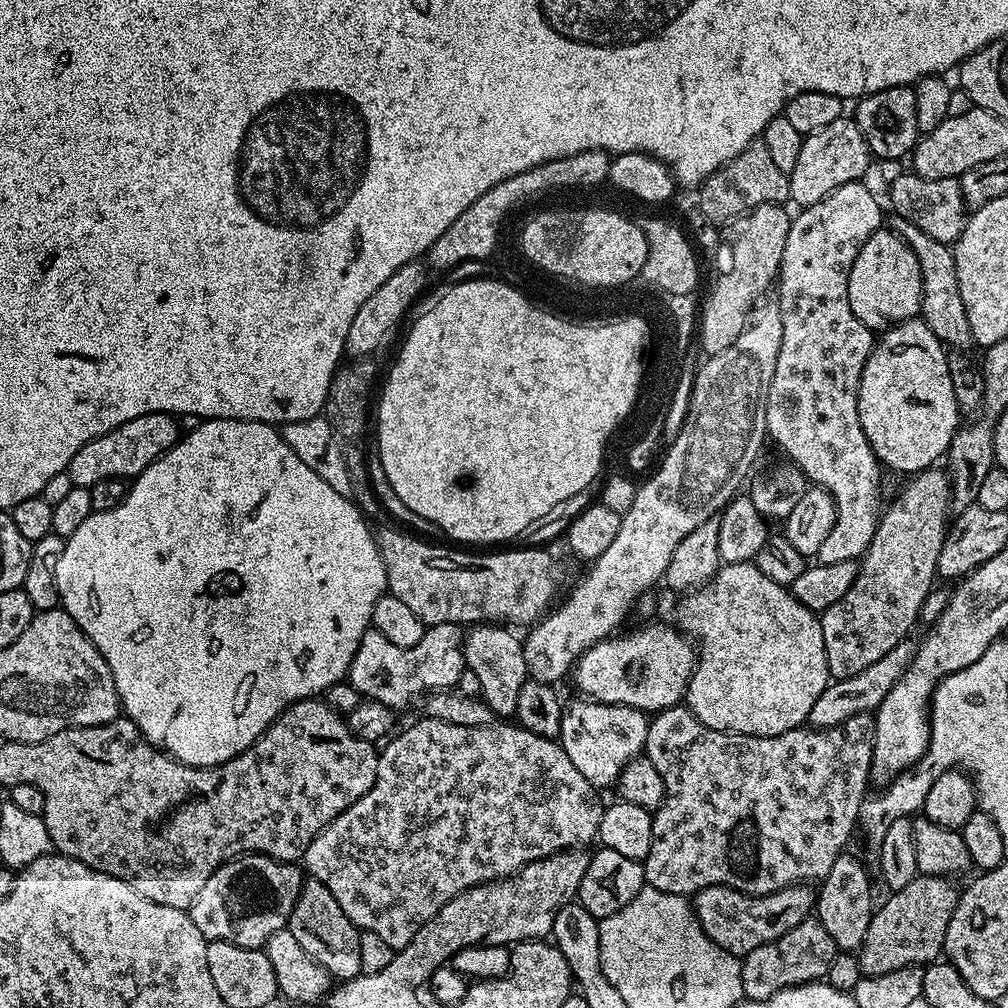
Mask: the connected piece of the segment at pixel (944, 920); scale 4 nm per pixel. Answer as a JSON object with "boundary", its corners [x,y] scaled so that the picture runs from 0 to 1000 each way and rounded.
{"boundary":[[[910,867],[907,875],[895,879],[895,883],[884,886],[877,898],[870,900],[863,911],[863,920],[859,922],[859,931],[855,931],[851,941],[853,963],[858,968],[883,966],[883,962],[920,958],[937,943],[938,923],[942,920],[942,911],[946,911],[946,903],[952,894],[950,881],[939,869],[915,869]]]}

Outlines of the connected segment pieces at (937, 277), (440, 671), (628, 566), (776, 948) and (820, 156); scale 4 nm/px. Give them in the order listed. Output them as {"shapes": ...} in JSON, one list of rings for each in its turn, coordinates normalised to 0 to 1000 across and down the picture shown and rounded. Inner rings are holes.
{"shapes":[[[[885,212],[880,215],[879,222],[884,229],[897,237],[899,244],[907,248],[907,256],[911,256],[915,268],[915,300],[913,313],[917,321],[931,334],[933,340],[944,347],[960,347],[965,344],[962,331],[962,319],[958,319],[958,304],[954,304],[954,292],[950,289],[950,268],[946,264],[946,252],[941,243],[931,240],[931,236],[923,236],[916,228],[911,228],[907,220],[899,220],[899,216]]],[[[430,619],[422,626],[415,641],[400,643],[391,641],[391,637],[385,636],[379,628],[366,625],[361,628],[351,649],[344,678],[349,679],[358,691],[379,696],[379,700],[390,704],[405,702],[424,688],[448,685],[455,680],[462,662],[460,633],[461,628],[455,619]]],[[[766,300],[766,302],[755,301],[753,305],[747,309],[742,324],[739,325],[737,331],[728,339],[728,343],[720,343],[720,347],[716,347],[712,351],[702,353],[691,364],[690,374],[688,379],[687,394],[684,399],[683,414],[680,415],[679,422],[676,424],[676,429],[673,431],[671,437],[666,438],[662,441],[663,449],[659,452],[659,457],[655,460],[655,465],[644,474],[640,480],[636,479],[631,485],[631,493],[629,494],[629,502],[625,502],[625,506],[617,509],[615,514],[615,521],[613,522],[613,530],[609,534],[609,538],[605,538],[605,546],[601,546],[601,550],[597,550],[589,557],[586,557],[583,568],[576,573],[571,579],[571,584],[563,591],[563,596],[555,603],[549,602],[535,617],[527,620],[525,631],[519,632],[520,636],[520,653],[522,661],[524,662],[524,670],[527,674],[534,677],[542,677],[549,681],[555,680],[555,675],[560,670],[566,668],[570,664],[572,655],[578,647],[585,641],[589,641],[595,635],[602,635],[604,631],[612,626],[611,623],[623,611],[623,603],[630,604],[636,591],[646,588],[647,582],[652,578],[653,580],[659,574],[659,566],[661,562],[665,562],[665,554],[669,554],[669,546],[673,543],[673,538],[677,538],[677,534],[681,534],[681,530],[685,530],[687,526],[692,522],[696,522],[696,518],[707,515],[711,510],[717,508],[720,501],[725,496],[730,495],[734,484],[738,480],[738,475],[742,472],[742,467],[750,460],[750,455],[754,452],[754,447],[758,444],[758,437],[762,433],[762,424],[760,423],[760,391],[764,387],[764,375],[768,375],[768,359],[772,359],[772,347],[776,343],[776,312],[774,311],[773,301]]],[[[803,911],[792,915],[788,923],[780,923],[776,931],[744,942],[736,949],[736,982],[743,992],[759,992],[781,980],[793,976],[809,976],[816,973],[830,946],[829,936],[819,927],[813,913]]],[[[835,114],[827,121],[823,121],[823,125],[808,129],[808,133],[799,135],[796,150],[792,153],[792,162],[788,164],[788,169],[782,172],[782,192],[785,201],[790,201],[794,206],[803,206],[808,200],[831,188],[831,185],[839,185],[839,181],[848,179],[856,180],[857,174],[861,171],[861,159],[863,160],[863,152],[859,145],[859,137],[855,137],[855,129],[851,129],[848,118]]]]}

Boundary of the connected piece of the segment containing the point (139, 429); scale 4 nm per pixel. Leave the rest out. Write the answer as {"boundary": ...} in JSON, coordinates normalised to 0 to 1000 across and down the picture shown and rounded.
{"boundary":[[[165,409],[141,411],[81,442],[77,450],[69,454],[65,467],[77,484],[91,485],[97,478],[105,474],[134,474],[140,472],[164,448],[172,444],[177,436],[174,412]]]}

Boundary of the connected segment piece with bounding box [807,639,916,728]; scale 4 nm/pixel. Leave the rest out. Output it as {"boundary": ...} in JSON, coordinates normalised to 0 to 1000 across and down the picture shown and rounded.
{"boundary":[[[904,634],[896,635],[891,637],[891,641],[887,641],[887,645],[883,645],[883,649],[875,649],[875,653],[867,657],[867,661],[851,665],[851,669],[843,669],[843,673],[825,675],[819,681],[819,685],[812,688],[812,696],[804,700],[801,717],[808,722],[826,722],[839,716],[839,712],[847,712],[847,708],[868,707],[875,692],[883,688],[887,677],[891,677],[891,673],[895,673],[895,669],[903,661],[907,648],[909,648],[909,639]]]}

